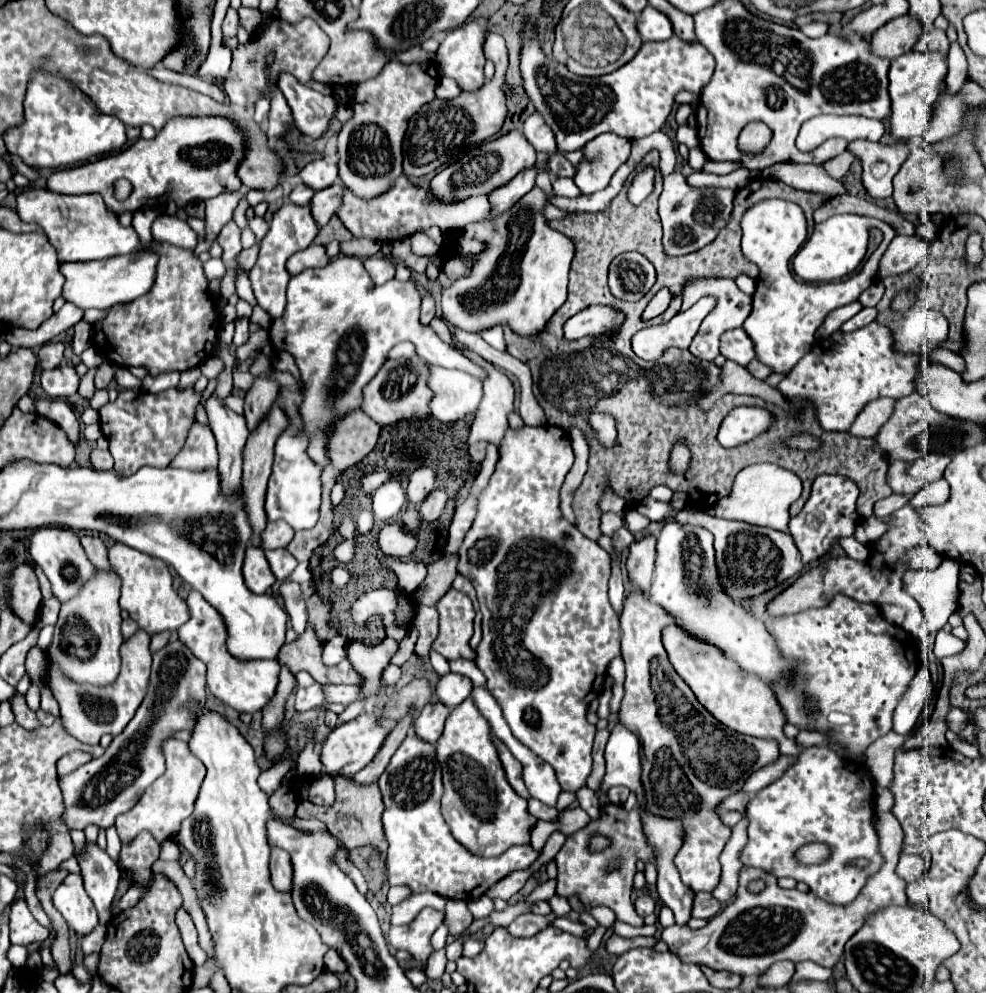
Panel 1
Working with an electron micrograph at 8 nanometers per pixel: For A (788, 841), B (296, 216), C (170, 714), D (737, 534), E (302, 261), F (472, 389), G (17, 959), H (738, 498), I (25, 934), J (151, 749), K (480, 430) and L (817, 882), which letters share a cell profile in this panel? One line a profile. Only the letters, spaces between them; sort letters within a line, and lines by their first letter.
A L
B
C J
D
E
F
G
H
I
K

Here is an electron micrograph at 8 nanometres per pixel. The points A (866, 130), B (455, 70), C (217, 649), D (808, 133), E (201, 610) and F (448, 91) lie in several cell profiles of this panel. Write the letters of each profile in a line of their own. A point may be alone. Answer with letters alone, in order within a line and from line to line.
A D
B
C E
F

